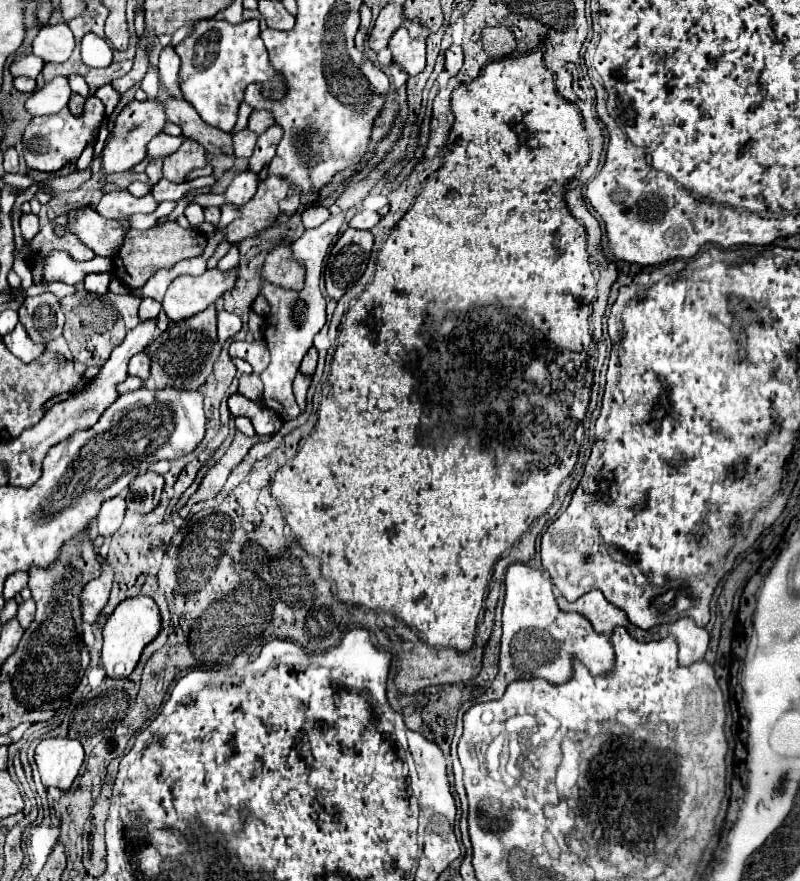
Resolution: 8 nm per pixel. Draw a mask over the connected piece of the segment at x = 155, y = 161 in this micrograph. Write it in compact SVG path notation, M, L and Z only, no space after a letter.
M159 132L157 138L153 138L149 142L149 148L147 148L149 164L147 164L145 174L149 176L151 186L155 186L163 178L162 167L165 156L169 156L173 150L177 150L183 140L185 140L185 136L175 138L175 136L169 136L165 132Z

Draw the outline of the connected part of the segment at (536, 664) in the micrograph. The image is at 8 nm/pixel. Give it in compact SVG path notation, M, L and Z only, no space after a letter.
M521 562L511 564L505 578L499 674L493 684L477 698L477 702L501 698L505 688L519 678L545 678L549 682L567 682L571 678L569 672L573 656L577 656L591 670L591 674L603 674L613 668L613 648L609 636L597 634L585 616L559 610L551 590L551 582L543 576L541 570L529 568Z

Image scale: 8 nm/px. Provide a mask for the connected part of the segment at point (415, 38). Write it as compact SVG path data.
M407 20L389 40L391 58L407 76L417 76L425 68L425 36L427 28Z

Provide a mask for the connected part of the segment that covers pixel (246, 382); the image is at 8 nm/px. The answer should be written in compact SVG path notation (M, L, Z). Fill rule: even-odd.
M251 374L251 376L241 376L239 378L238 393L247 396L249 400L259 402L262 399L263 383L259 374Z

